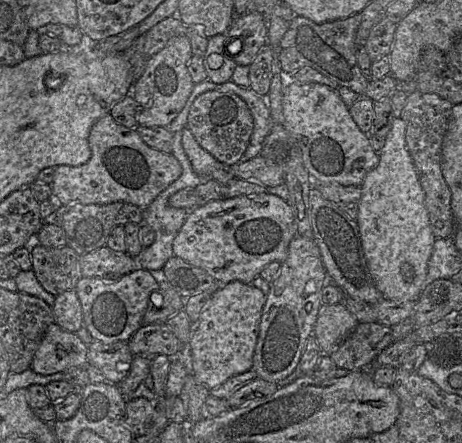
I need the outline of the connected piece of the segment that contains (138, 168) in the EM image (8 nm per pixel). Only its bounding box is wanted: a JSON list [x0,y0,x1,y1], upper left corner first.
[50,113,182,210]

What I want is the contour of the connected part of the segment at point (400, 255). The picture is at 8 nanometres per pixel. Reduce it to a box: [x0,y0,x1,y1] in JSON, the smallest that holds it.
[356,117,436,301]

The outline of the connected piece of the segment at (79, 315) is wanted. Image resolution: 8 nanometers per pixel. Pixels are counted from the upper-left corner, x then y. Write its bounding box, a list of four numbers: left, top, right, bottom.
[52,290,84,333]

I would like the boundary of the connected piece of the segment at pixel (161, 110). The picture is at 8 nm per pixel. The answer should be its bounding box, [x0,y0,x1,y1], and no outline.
[132,36,194,127]

